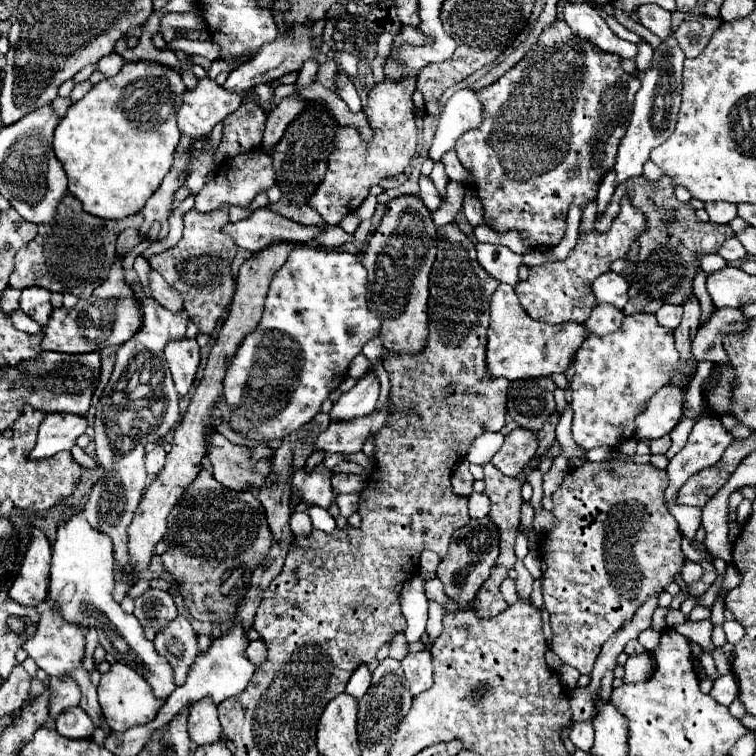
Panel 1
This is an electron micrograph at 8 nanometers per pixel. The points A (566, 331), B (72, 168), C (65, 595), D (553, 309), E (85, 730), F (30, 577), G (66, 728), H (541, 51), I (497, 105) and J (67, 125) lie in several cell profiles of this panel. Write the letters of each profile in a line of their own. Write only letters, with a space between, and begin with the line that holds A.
A
B J
C
D
E G
F
H I

